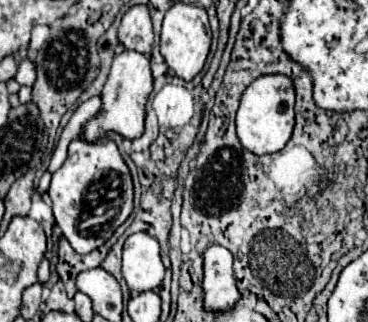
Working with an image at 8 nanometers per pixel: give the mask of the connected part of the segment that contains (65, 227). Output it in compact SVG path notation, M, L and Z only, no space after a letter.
M74 139L64 165L52 175L50 199L56 225L76 253L86 255L104 245L132 213L132 179L118 147L112 141L86 143Z

